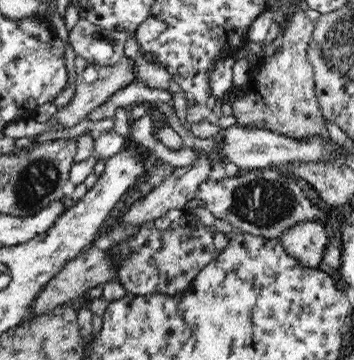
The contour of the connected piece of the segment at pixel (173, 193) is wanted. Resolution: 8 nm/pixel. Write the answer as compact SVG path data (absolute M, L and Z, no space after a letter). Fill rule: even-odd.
M160 102L157 108L160 108L160 111L166 114L168 124L171 124L171 127L173 127L172 130L181 136L181 139L185 142L185 146L191 147L193 150L197 150L201 156L198 156L198 159L189 166L176 167L176 169L169 174L163 182L161 182L161 184L157 184L157 186L155 186L153 190L149 190L145 196L133 199L128 208L117 216L115 224L107 228L107 232L112 231L119 225L121 225L123 229L130 229L137 225L143 226L146 222L154 221L156 218L163 216L167 211L173 209L184 210L185 206L187 206L187 202L195 196L197 188L199 188L199 184L201 184L201 182L205 182L205 180L209 178L209 170L211 170L211 166L209 165L209 156L216 156L219 158L217 151L215 151L216 141L214 138L197 138L197 136L194 136L191 131L187 132L187 130L181 126L181 122L179 122L179 119L175 114L173 104L170 102Z

